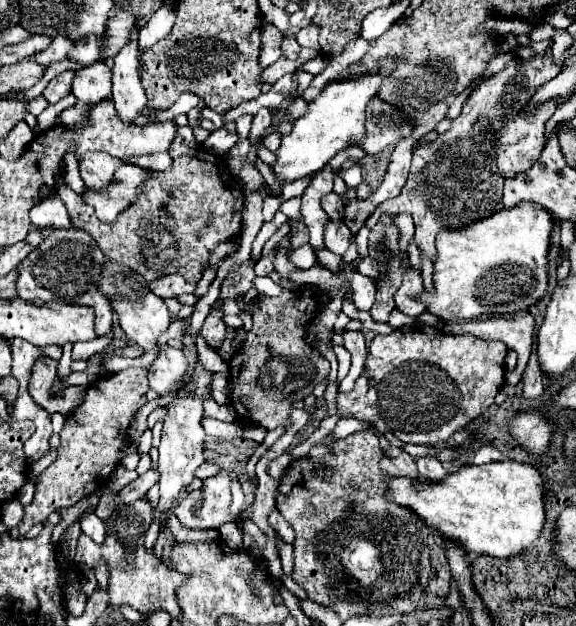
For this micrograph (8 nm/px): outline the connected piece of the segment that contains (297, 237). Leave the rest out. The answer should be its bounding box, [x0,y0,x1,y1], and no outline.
[288,220,308,250]

